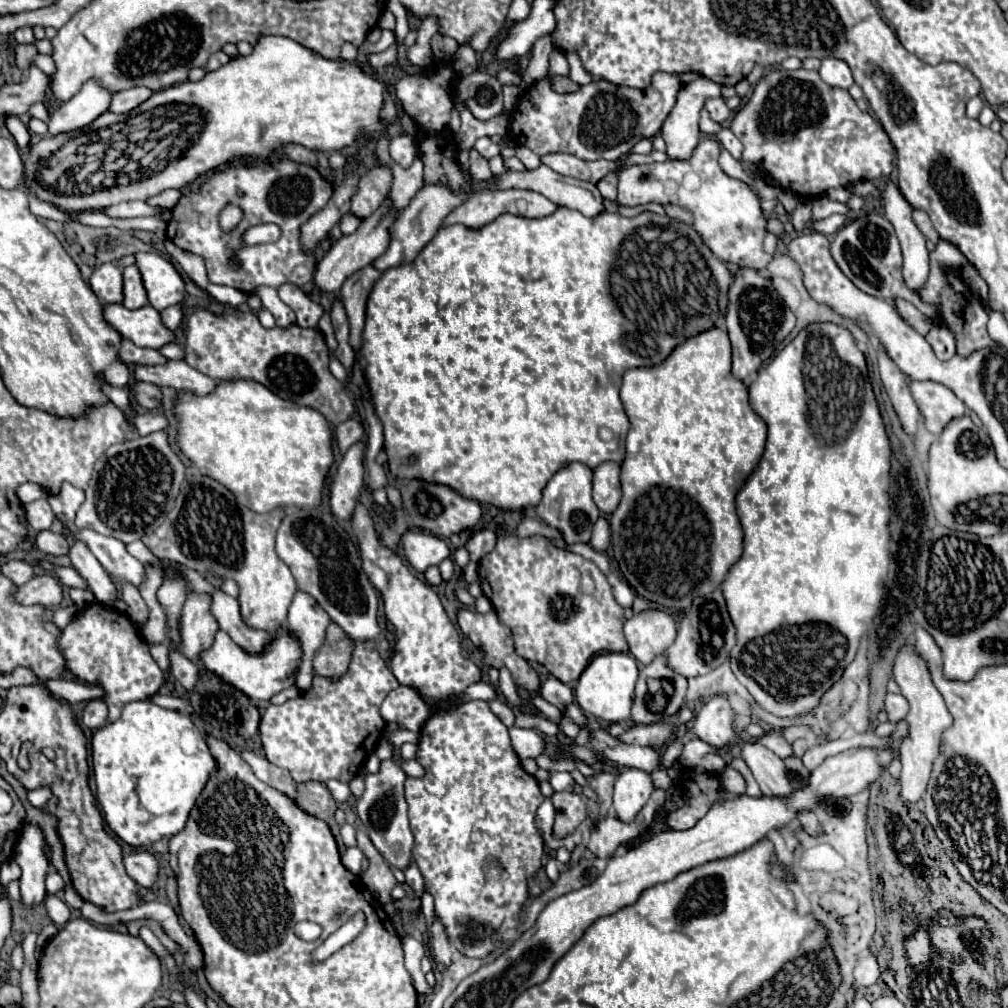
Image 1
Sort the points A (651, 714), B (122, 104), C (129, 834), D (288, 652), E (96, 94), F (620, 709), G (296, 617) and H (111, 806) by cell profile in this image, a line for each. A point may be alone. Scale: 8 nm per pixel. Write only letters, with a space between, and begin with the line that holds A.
A
B
C H
D
E
F
G

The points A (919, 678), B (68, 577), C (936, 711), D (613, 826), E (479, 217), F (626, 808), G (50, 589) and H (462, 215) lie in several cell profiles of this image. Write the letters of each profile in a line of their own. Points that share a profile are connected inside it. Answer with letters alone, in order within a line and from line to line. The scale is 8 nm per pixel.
A C
B
D
E H
F
G

